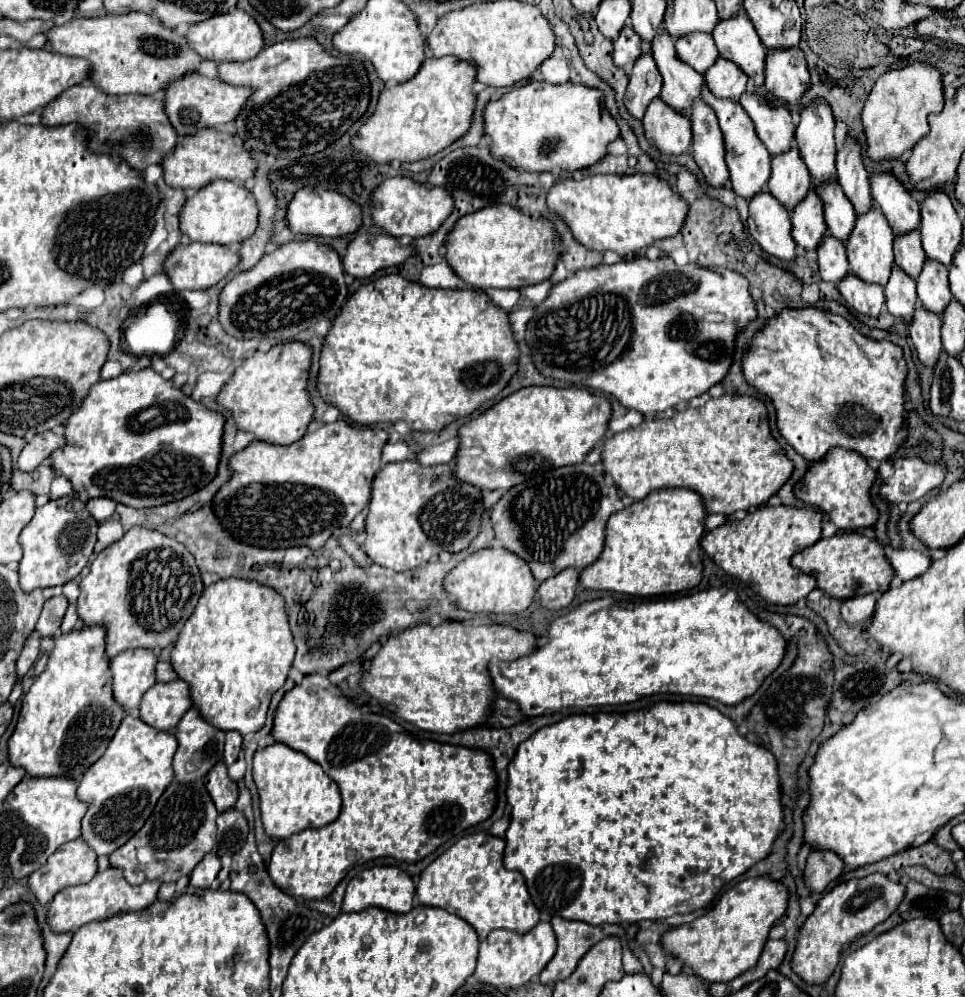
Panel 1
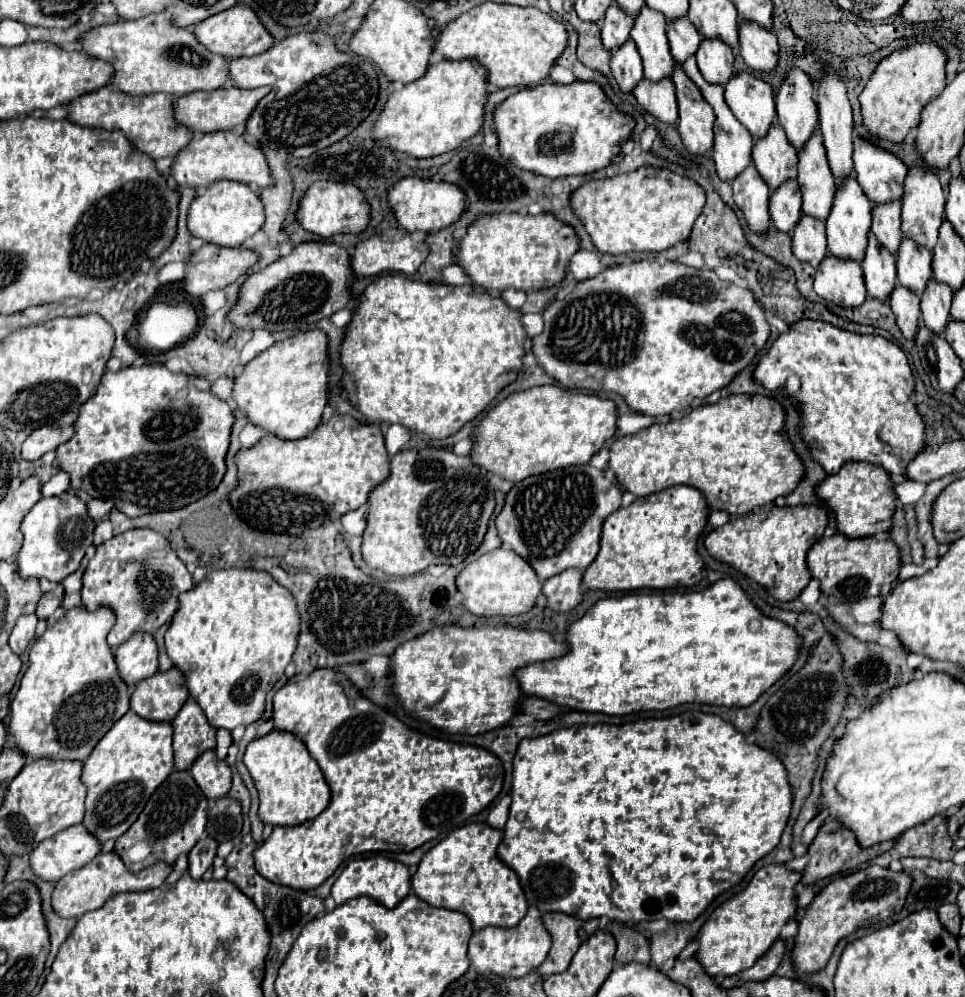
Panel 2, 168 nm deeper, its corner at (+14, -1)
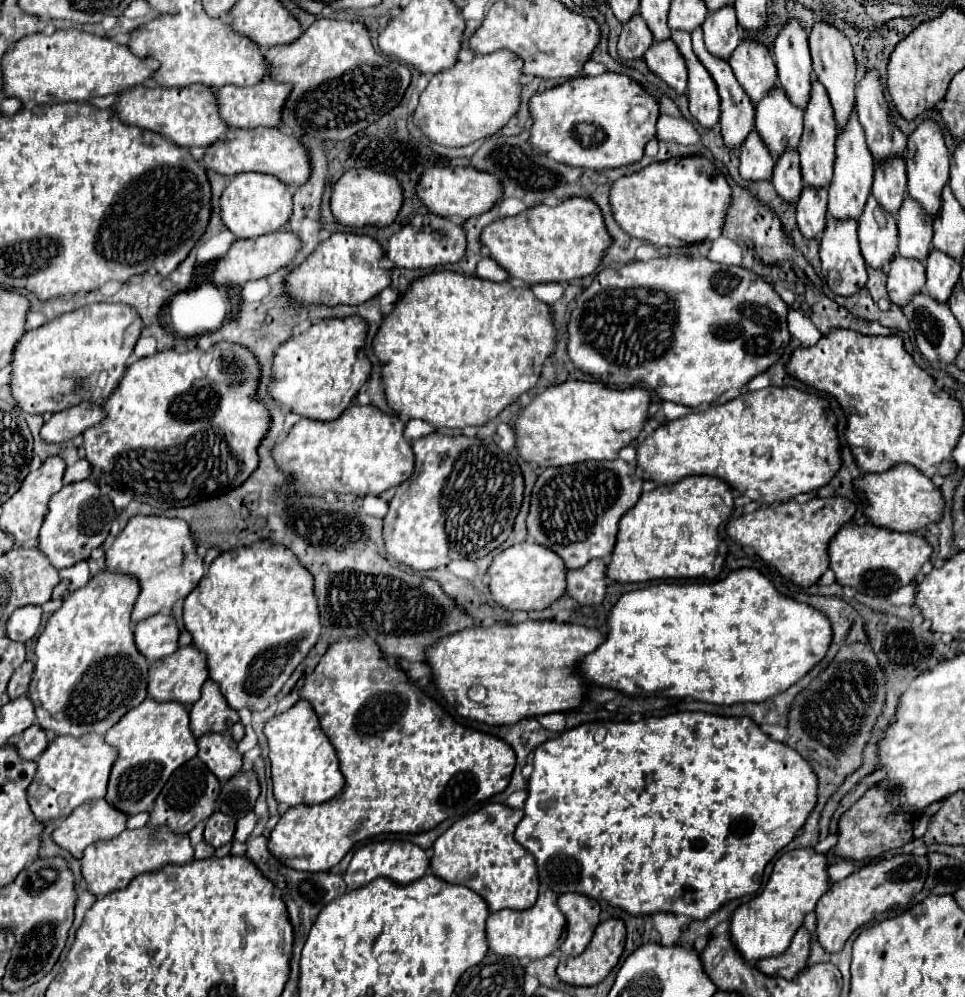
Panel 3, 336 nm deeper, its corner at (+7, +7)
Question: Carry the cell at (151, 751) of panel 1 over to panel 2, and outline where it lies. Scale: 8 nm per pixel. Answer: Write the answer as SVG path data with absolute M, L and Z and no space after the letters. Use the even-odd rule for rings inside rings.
M128 711L114 723L84 763L82 781L88 787L84 827L102 843L118 839L138 819L150 795L172 771L172 723L148 721L134 715L134 711Z

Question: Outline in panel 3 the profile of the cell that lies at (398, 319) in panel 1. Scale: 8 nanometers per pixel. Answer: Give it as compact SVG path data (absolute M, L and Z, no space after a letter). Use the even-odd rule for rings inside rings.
M433 271L429 275L415 279L409 285L409 289L405 289L405 293L401 293L401 297L395 303L395 309L383 317L381 327L373 339L373 353L381 363L381 381L383 381L387 405L403 419L417 417L417 419L427 421L435 429L463 429L469 425L479 427L479 425L485 425L487 421L491 421L493 417L497 417L511 401L515 401L521 393L529 391L537 383L543 363L553 353L553 349L555 349L555 327L551 321L549 307L547 307L547 303L539 301L529 287L513 287L509 281L493 283L487 279L453 273L453 271Z

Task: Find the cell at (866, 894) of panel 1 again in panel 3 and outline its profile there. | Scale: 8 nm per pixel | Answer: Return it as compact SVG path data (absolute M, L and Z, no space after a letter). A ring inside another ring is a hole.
M895 855L891 859L881 859L877 863L863 865L853 875L833 883L815 907L819 945L829 953L841 951L851 933L865 925L867 921L871 921L877 913L883 913L889 907L905 907L923 889L927 871L929 871L927 857Z

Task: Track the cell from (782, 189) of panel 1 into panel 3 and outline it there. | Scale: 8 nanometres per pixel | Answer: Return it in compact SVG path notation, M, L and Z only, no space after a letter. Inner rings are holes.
M777 87L755 105L755 129L771 155L781 157L787 149L797 151L803 135L803 111L793 107Z

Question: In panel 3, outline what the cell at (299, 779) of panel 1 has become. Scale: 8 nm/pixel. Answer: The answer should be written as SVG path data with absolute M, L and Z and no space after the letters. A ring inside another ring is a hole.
M297 701L289 711L269 719L263 731L269 741L273 795L279 803L289 807L325 803L343 789L345 779L339 771L339 759L309 703Z

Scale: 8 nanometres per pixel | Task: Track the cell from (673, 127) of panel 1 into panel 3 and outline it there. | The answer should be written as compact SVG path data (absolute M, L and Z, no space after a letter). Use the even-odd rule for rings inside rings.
M669 39L669 43L653 43L643 59L653 75L657 75L661 81L665 81L679 95L685 93L687 67L671 39Z

